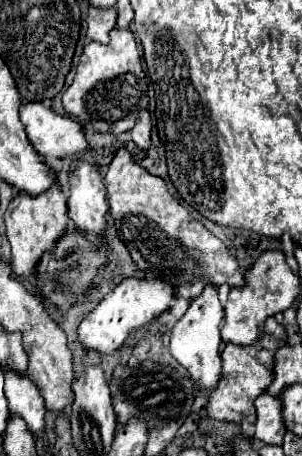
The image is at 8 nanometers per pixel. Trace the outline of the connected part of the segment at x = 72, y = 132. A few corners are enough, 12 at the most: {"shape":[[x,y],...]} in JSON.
{"shape":[[42,103],[20,119],[42,157],[66,159],[90,149],[76,119]]}

